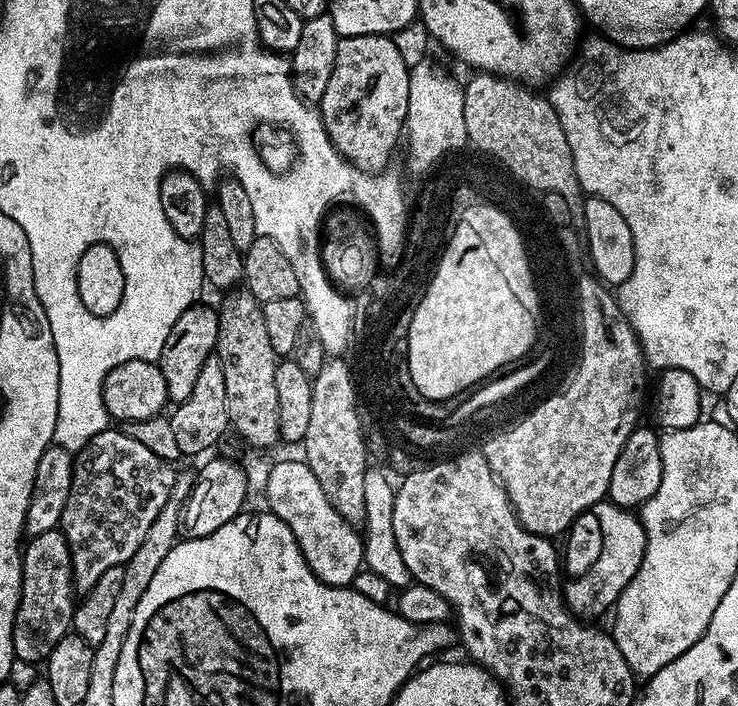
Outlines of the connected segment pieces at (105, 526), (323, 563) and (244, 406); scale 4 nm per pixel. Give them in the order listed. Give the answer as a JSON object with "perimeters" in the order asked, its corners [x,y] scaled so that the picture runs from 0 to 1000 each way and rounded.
{"perimeters":[[[[148,609],[133,615],[127,620],[122,620],[122,626],[115,635],[102,642],[100,656],[98,659],[98,683],[95,686],[95,705],[89,705],[89,722],[84,722],[84,734],[81,735],[80,749],[85,754],[89,768],[95,773],[95,796],[98,797],[98,826],[104,840],[112,841],[122,836],[122,830],[127,830],[127,824],[133,824],[133,819],[138,819],[138,813],[144,813],[144,807],[149,807],[161,799],[172,799],[176,790],[182,790],[182,779],[187,779],[187,773],[192,773],[192,762],[198,762],[203,745],[209,739],[209,734],[214,734],[220,717],[225,717],[225,705],[230,705],[230,697],[236,694],[236,683],[238,681],[240,664],[232,656],[220,649],[214,649],[214,643],[206,642],[198,632],[192,632],[192,626],[187,626],[182,620],[176,620],[165,609]]],[[[407,649],[377,653],[363,669],[358,697],[363,701],[362,718],[393,745],[393,756],[398,756],[424,813],[438,827],[459,833],[476,829],[477,820],[493,805],[493,761],[484,744],[469,739],[469,734],[447,717],[447,705],[442,705],[417,656]]],[[[314,411],[295,431],[295,479],[291,504],[301,513],[306,534],[309,599],[327,620],[347,635],[369,635],[381,627],[377,606],[377,558],[371,548],[371,524],[377,506],[355,450],[358,432],[335,411]]]]}

